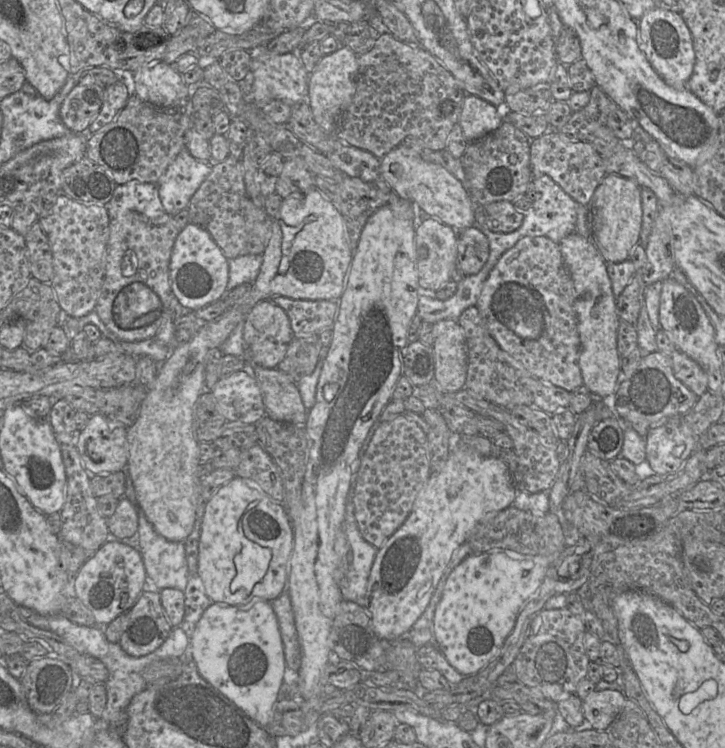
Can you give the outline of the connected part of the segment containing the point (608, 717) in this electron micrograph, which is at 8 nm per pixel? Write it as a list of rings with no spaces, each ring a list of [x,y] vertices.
[[[594,690],[582,700],[585,723],[597,731],[607,731],[623,708],[626,696],[617,690]]]

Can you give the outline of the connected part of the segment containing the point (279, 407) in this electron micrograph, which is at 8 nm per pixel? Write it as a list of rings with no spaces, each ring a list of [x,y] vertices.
[[[249,363],[249,371],[255,377],[261,390],[266,415],[275,420],[304,425],[306,409],[297,382],[278,368],[265,368]]]

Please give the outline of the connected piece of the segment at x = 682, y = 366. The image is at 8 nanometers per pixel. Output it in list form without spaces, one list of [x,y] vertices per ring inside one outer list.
[[[680,350],[670,355],[674,376],[698,397],[708,391],[708,376],[694,360]]]

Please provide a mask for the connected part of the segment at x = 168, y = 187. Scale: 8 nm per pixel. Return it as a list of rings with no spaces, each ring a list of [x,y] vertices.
[[[187,148],[179,152],[157,183],[166,213],[175,215],[188,207],[191,197],[211,172],[213,163],[196,159]]]

